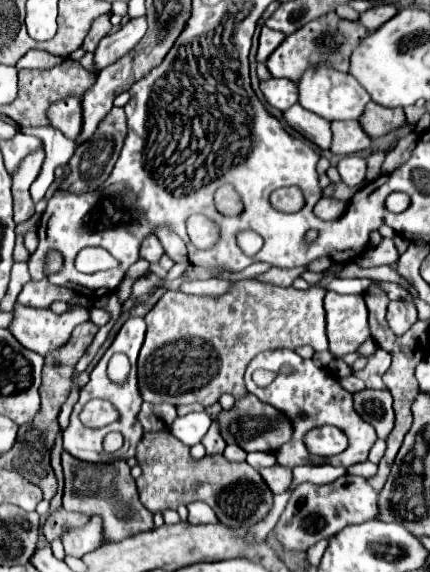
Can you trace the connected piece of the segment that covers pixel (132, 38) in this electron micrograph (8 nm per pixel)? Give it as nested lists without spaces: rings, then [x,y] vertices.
[[[139,16],[139,18],[131,18],[121,30],[107,34],[99,42],[97,50],[93,52],[95,74],[99,74],[99,70],[109,66],[111,62],[117,62],[121,56],[125,56],[129,50],[133,50],[145,32],[147,32],[145,16]]]

